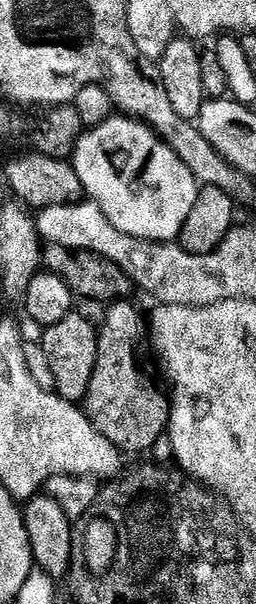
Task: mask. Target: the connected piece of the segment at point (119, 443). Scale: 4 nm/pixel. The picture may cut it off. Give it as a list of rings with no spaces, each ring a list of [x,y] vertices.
[[[127,302],[112,303],[103,316],[103,328],[101,324],[97,332],[99,349],[95,359],[95,369],[91,375],[87,393],[83,395],[81,401],[81,412],[87,423],[94,426],[100,437],[104,441],[107,439],[113,447],[120,448],[123,452],[143,452],[146,448],[154,446],[158,436],[160,439],[165,424],[162,419],[154,420],[151,417],[151,384],[143,377],[143,372],[139,369],[139,356],[135,353],[141,330],[139,312],[133,305],[125,303]]]

